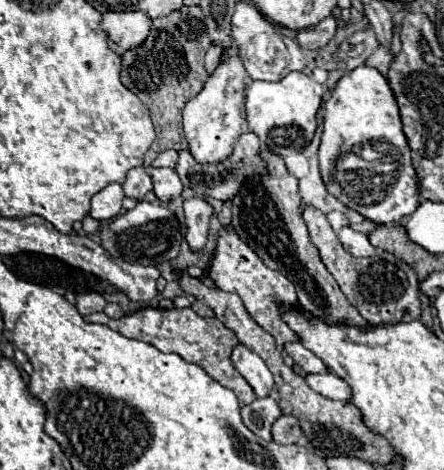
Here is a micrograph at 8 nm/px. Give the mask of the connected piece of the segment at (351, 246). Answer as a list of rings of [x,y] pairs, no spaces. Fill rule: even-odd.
[[[349,225],[343,227],[339,233],[337,233],[341,245],[345,247],[347,253],[351,253],[353,257],[371,257],[375,253],[375,247],[369,243],[367,235],[365,233],[357,233],[353,231]]]

